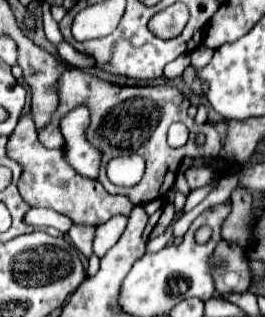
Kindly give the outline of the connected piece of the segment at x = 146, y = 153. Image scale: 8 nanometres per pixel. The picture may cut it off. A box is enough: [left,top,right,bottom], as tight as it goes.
[39,69,221,205]

